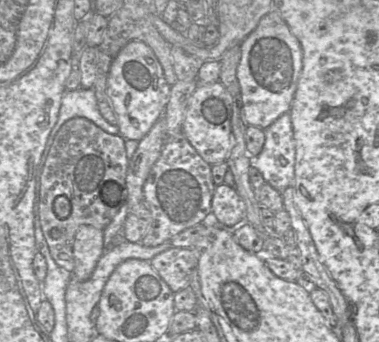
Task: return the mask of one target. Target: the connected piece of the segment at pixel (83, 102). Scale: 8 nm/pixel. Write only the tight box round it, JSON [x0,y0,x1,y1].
[50,88,120,137]

